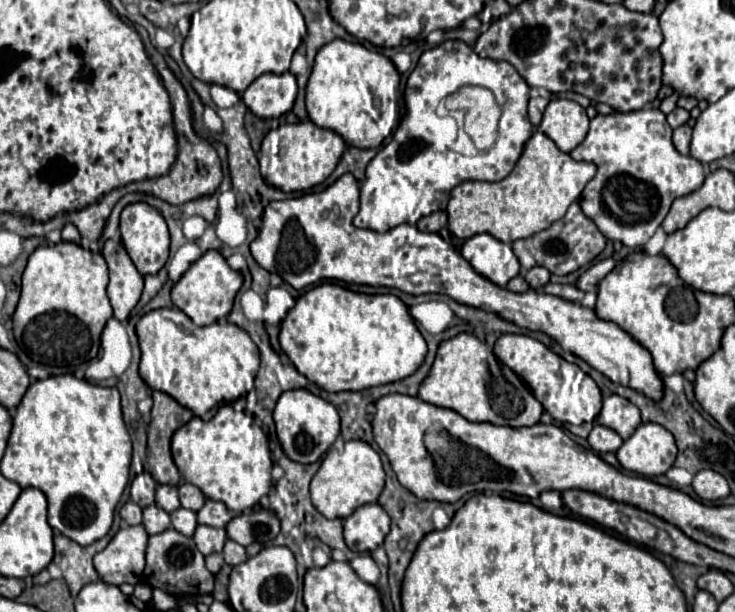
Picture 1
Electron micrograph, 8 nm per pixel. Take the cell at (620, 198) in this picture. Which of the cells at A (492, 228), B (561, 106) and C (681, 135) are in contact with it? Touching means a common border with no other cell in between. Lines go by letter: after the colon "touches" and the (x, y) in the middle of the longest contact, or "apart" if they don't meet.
A: touches (591, 178)
B: touches (582, 139)
C: touches (675, 146)

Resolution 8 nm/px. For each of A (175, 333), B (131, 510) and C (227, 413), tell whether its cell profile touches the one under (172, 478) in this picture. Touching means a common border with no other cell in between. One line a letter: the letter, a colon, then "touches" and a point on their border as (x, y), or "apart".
A: touches (174, 399)
B: apart
C: touches (170, 449)

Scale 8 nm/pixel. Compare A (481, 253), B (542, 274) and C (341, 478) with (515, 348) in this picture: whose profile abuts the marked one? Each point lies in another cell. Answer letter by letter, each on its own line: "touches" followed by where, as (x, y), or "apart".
A: apart
B: apart
C: apart

